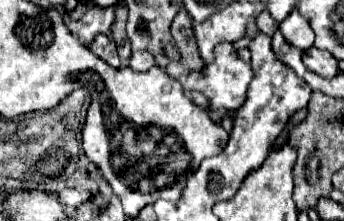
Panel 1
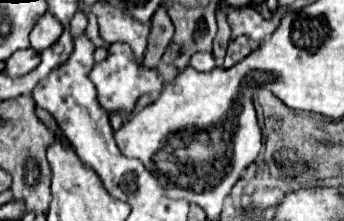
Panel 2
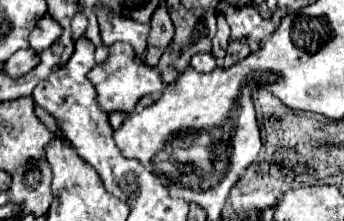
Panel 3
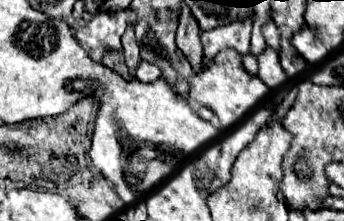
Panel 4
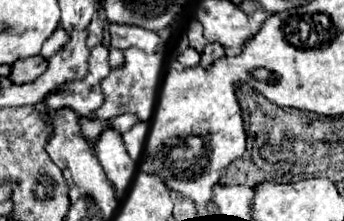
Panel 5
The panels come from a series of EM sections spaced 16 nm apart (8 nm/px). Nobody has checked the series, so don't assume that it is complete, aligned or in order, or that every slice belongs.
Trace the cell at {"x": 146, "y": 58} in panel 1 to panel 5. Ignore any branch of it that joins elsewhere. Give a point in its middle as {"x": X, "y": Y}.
{"x": 190, "y": 58}

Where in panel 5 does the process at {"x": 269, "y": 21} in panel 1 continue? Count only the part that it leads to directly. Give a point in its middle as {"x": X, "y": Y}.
{"x": 94, "y": 29}

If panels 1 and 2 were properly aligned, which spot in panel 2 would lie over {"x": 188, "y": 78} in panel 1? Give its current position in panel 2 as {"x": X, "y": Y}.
{"x": 155, "y": 78}

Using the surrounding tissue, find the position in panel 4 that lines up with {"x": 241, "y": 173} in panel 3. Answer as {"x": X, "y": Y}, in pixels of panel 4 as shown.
{"x": 111, "y": 184}

